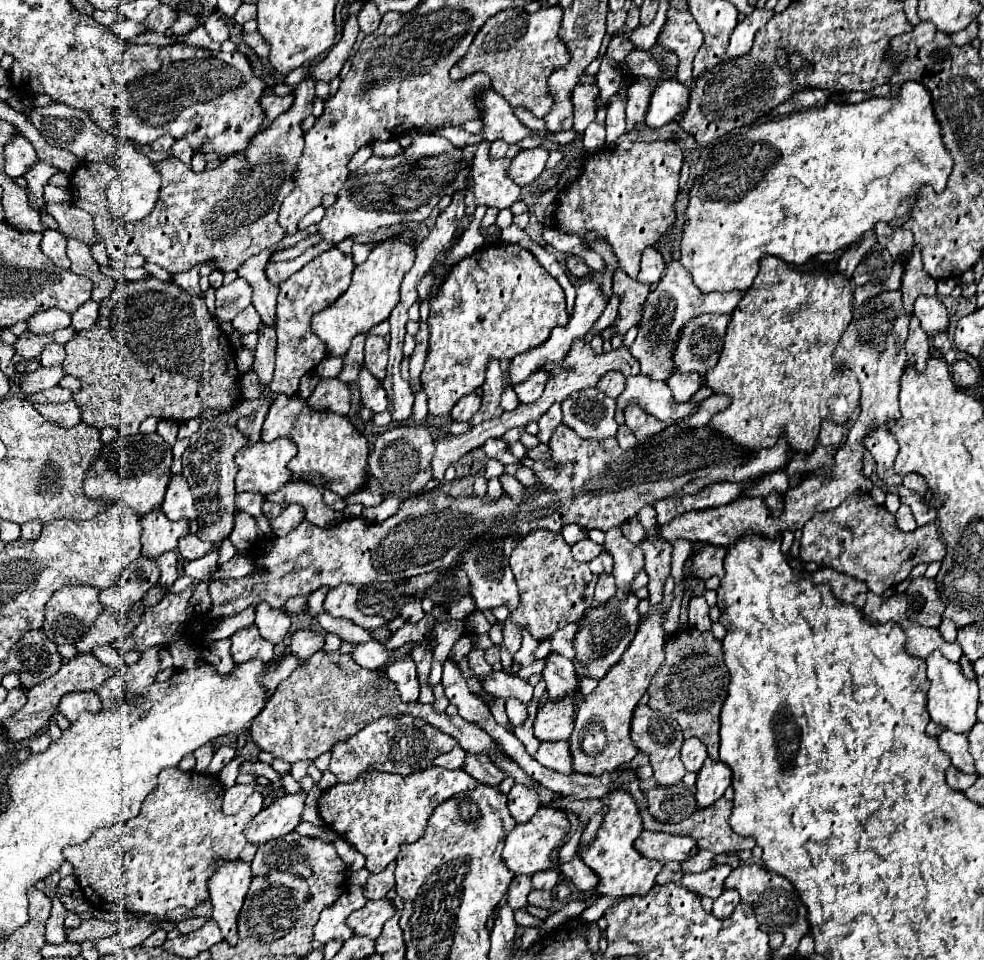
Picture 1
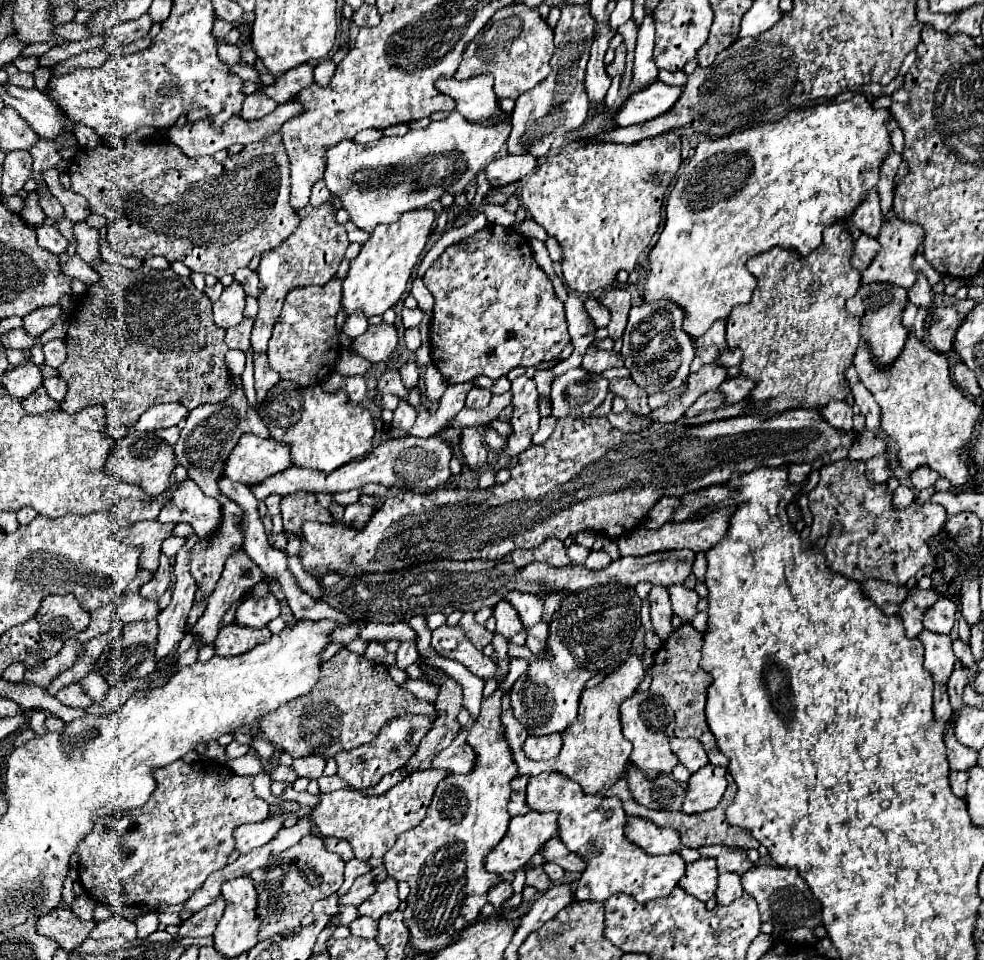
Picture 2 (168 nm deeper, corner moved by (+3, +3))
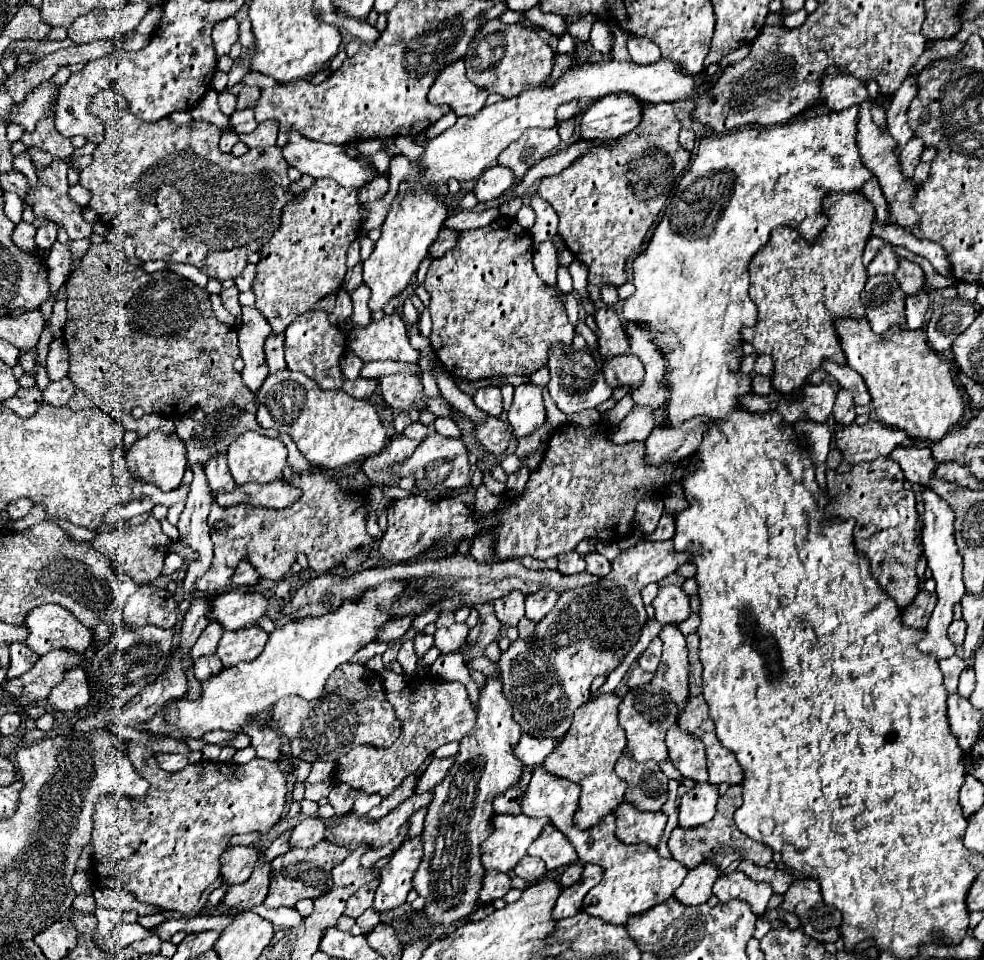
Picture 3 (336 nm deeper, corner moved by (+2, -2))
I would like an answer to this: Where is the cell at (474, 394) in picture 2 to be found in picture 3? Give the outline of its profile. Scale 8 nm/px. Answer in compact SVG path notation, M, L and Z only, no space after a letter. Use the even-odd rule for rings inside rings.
M484 387L478 389L472 395L472 401L476 403L478 409L486 411L492 417L498 417L502 413L502 397L500 397L500 389L498 387Z

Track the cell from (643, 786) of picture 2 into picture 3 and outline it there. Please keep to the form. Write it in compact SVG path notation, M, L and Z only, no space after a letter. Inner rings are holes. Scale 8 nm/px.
M628 753L616 761L616 773L628 783L624 799L638 811L660 811L668 799L668 777L654 761L636 765Z

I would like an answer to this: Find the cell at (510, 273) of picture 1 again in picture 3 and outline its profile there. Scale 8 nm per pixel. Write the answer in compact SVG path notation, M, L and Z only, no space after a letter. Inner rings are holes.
M498 217L496 221L492 221L488 227L480 227L480 229L468 229L460 235L460 241L456 243L456 247L452 251L448 251L444 257L438 257L430 263L430 269L426 273L426 281L424 281L428 293L430 293L430 315L432 315L432 333L430 333L430 343L432 343L432 351L436 353L436 359L440 361L440 365L444 365L446 373L450 377L454 377L456 381L478 381L478 379L488 379L494 375L532 375L536 373L542 365L548 363L548 355L554 343L562 343L564 347L572 345L574 339L574 325L568 321L566 309L560 303L560 299L556 297L556 293L544 285L544 281L536 275L534 265L532 265L532 237L530 233L514 219L514 217Z

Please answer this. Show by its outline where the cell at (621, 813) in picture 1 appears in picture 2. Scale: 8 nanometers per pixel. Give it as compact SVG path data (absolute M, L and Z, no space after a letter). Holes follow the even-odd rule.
M543 772L539 776L529 778L529 786L527 786L527 806L531 810L557 810L559 812L559 828L557 834L561 838L561 842L573 850L575 854L579 854L585 860L585 870L577 882L577 890L575 890L575 898L577 900L589 900L589 902L605 902L607 898L611 898L613 894L629 894L633 896L637 902L649 902L649 900L657 900L663 898L667 894L671 894L671 890L679 884L679 880L685 874L685 860L679 854L667 854L667 856L649 856L647 852L643 852L643 848L639 848L637 844L629 842L623 834L625 830L625 810L621 806L619 798L607 798L607 796L589 796L581 790L579 784L575 784L571 778L559 774L559 772Z

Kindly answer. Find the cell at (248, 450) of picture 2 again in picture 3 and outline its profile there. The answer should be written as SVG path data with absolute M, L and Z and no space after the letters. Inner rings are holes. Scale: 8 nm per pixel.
M248 431L248 433L240 435L228 449L228 469L230 469L230 475L236 481L236 485L270 483L270 481L280 479L282 469L286 467L286 459L288 459L288 451L282 441L264 437L256 431Z

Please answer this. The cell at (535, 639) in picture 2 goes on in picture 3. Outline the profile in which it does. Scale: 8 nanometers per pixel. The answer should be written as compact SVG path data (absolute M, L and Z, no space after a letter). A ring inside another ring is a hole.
M522 619L520 621L520 625L518 625L518 633L520 633L520 639L524 639L524 641L530 641L532 639L532 635L534 635L534 629L536 629L536 623L532 623L530 619Z

